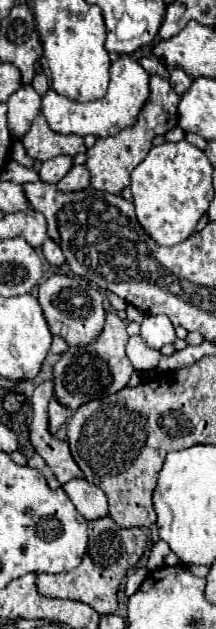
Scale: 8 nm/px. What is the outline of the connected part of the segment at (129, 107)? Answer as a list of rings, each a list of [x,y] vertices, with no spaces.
[[[122,55],[118,61],[112,63],[112,79],[108,85],[108,93],[102,99],[78,103],[68,97],[58,95],[56,91],[48,91],[42,97],[42,115],[48,119],[48,125],[52,131],[62,135],[96,135],[96,137],[108,137],[116,135],[126,127],[132,127],[136,123],[136,117],[144,103],[150,97],[150,73],[144,71],[144,67],[134,61],[128,55]]]

